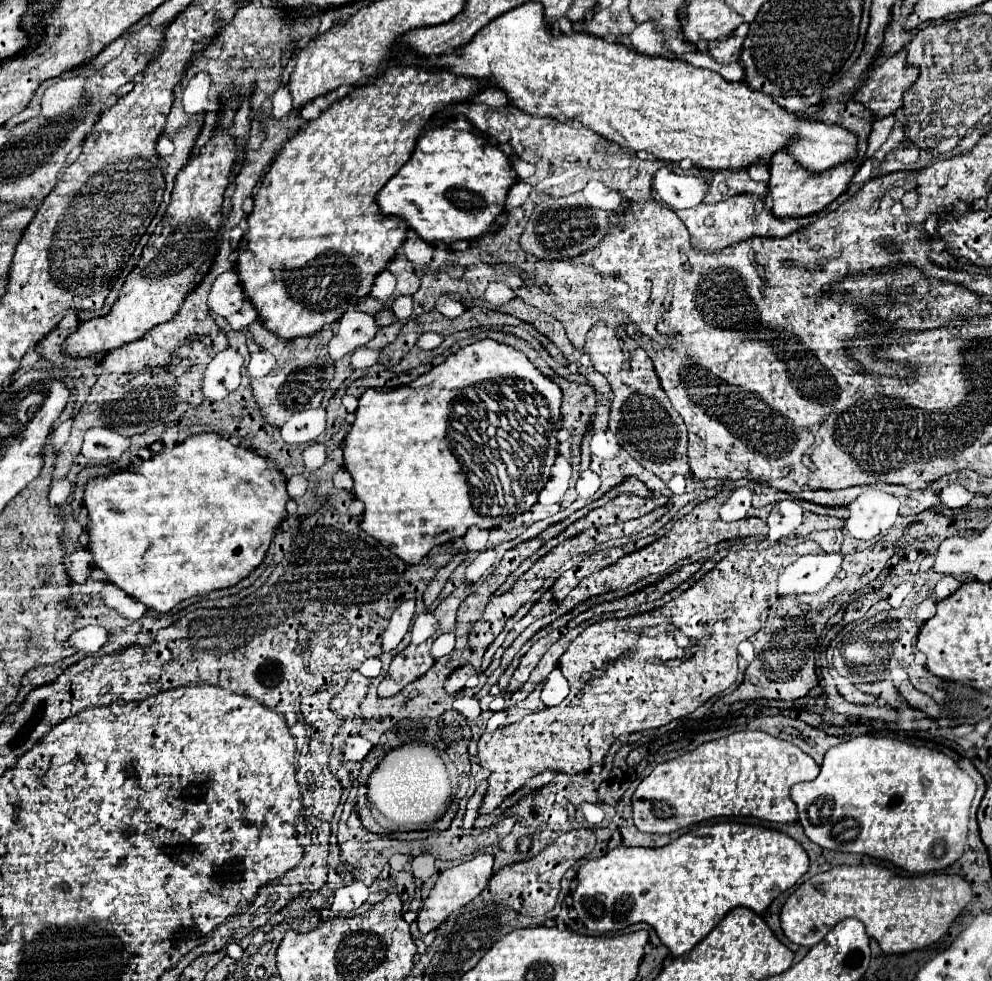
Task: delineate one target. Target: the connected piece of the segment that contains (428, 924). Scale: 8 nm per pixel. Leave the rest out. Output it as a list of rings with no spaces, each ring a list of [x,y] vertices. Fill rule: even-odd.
[[[476,854],[472,860],[444,870],[440,874],[436,886],[432,888],[430,896],[424,900],[422,910],[418,912],[418,920],[416,920],[418,930],[422,934],[428,934],[428,932],[436,930],[452,912],[460,910],[462,906],[472,902],[480,892],[484,892],[486,886],[488,886],[488,880],[492,878],[492,864],[494,864],[494,856],[490,856],[490,854]]]

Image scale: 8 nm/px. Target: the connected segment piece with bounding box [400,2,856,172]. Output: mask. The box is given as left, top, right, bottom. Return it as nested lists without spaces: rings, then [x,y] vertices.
[[[528,2],[502,14],[492,24],[488,24],[488,28],[482,28],[470,44],[458,48],[450,56],[424,60],[416,54],[402,54],[400,62],[418,62],[426,68],[432,62],[430,68],[434,70],[450,70],[454,74],[496,84],[508,94],[510,102],[526,114],[552,118],[564,114],[566,118],[578,120],[582,126],[598,132],[600,136],[616,142],[622,148],[632,148],[636,152],[644,150],[658,160],[668,162],[690,158],[696,168],[704,170],[740,170],[754,162],[770,160],[774,152],[786,148],[784,140],[790,138],[790,134],[798,136],[794,138],[792,146],[788,146],[790,156],[794,156],[804,168],[812,172],[824,172],[840,162],[856,158],[856,138],[852,132],[836,124],[826,126],[822,122],[798,118],[776,106],[770,96],[750,90],[742,82],[726,82],[720,74],[704,68],[694,68],[682,60],[642,56],[624,44],[606,42],[604,38],[594,38],[590,34],[554,36],[544,24],[542,4],[538,2]]]

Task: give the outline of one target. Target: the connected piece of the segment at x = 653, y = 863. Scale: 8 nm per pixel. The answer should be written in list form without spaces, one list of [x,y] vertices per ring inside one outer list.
[[[722,822],[715,824],[705,824],[698,827],[694,836],[692,832],[676,838],[674,842],[666,844],[664,848],[630,848],[630,846],[618,846],[618,848],[612,848],[608,850],[602,858],[596,858],[596,860],[588,860],[586,864],[582,864],[578,868],[578,886],[572,894],[572,900],[574,900],[574,910],[578,914],[578,918],[584,922],[584,926],[592,932],[600,932],[600,934],[606,934],[606,932],[614,932],[614,930],[624,930],[632,924],[638,924],[638,922],[646,922],[650,924],[658,938],[662,940],[662,944],[674,954],[674,956],[682,956],[686,952],[690,952],[706,934],[710,934],[710,930],[732,910],[732,908],[738,908],[738,906],[746,906],[750,910],[754,910],[756,914],[760,914],[762,910],[766,910],[770,906],[770,902],[782,894],[784,890],[792,888],[806,872],[808,872],[808,854],[804,852],[804,848],[792,840],[788,834],[784,832],[776,832],[776,830],[770,830],[770,828],[764,828],[764,826],[757,826],[752,824],[741,824],[738,822]]]

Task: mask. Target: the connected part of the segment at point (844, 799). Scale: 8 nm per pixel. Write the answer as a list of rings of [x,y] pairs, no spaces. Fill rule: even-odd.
[[[856,736],[830,748],[824,754],[820,776],[810,782],[794,784],[790,796],[798,806],[798,822],[804,826],[806,836],[820,848],[868,854],[872,858],[888,860],[906,872],[924,874],[944,870],[962,856],[974,792],[974,780],[960,770],[950,756],[938,750],[906,744],[888,736]],[[938,846],[942,848],[942,854],[936,854]]]

